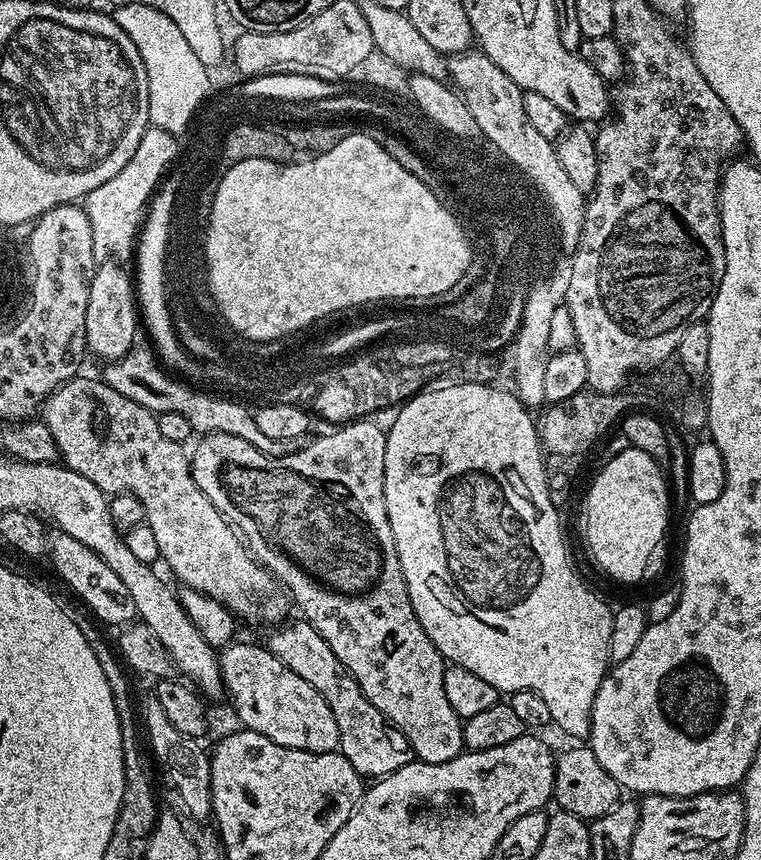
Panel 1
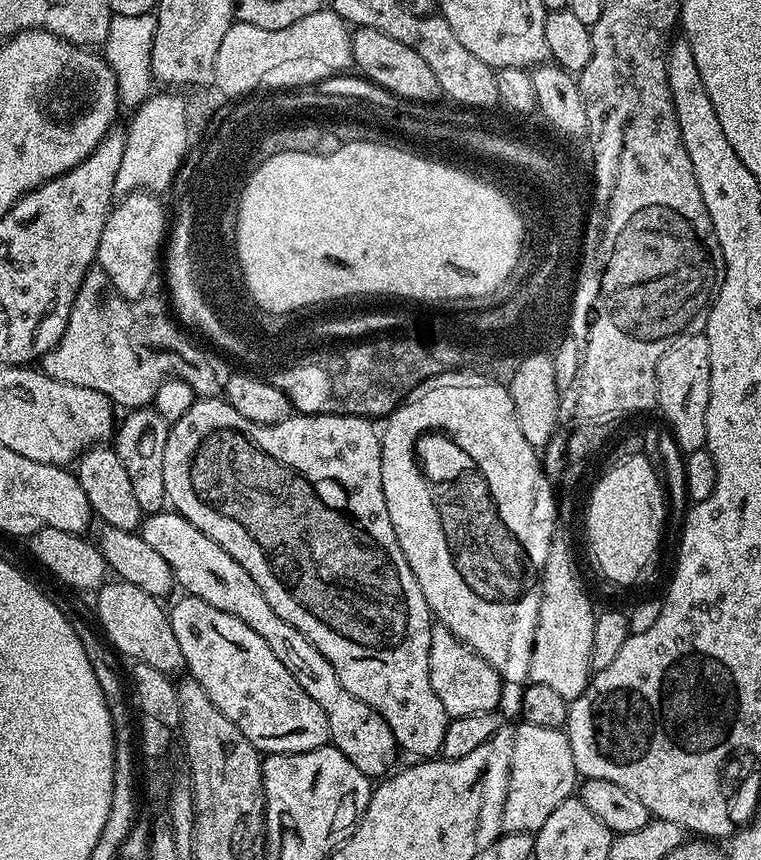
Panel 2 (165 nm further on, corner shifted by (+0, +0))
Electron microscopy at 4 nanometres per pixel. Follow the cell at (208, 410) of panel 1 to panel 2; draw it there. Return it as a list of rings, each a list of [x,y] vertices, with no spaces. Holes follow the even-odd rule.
[[[89,268],[58,346],[42,358],[46,375],[58,382],[98,390],[98,394],[106,394],[113,405],[121,404],[124,410],[151,405],[162,377],[186,382],[200,398],[221,395],[222,380],[216,377],[215,366],[190,341],[184,340],[185,333],[163,299],[148,294],[143,300],[112,298],[107,304],[103,292],[108,287],[103,268]]]

